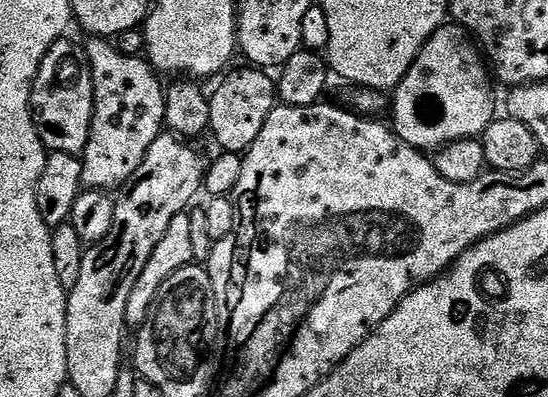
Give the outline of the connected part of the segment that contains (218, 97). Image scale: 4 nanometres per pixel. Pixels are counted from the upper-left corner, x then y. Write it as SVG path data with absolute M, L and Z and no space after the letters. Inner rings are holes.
M244 66L241 72L229 71L219 81L216 93L211 93L210 106L210 136L213 136L225 152L243 154L258 138L258 130L262 130L262 122L272 113L278 104L278 88L267 71L257 70L252 66ZM225 79L225 80L224 80ZM224 80L224 81L223 81Z

